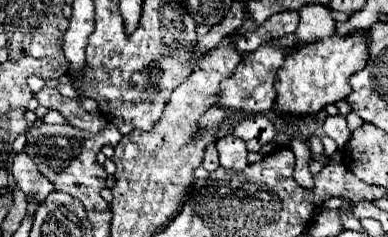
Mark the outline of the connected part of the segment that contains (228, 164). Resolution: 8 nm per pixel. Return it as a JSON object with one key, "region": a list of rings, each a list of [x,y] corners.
{"region":[[[224,136],[216,140],[216,150],[220,156],[220,166],[230,170],[242,170],[248,166],[248,152],[244,148],[242,140],[236,140],[236,136]]]}

